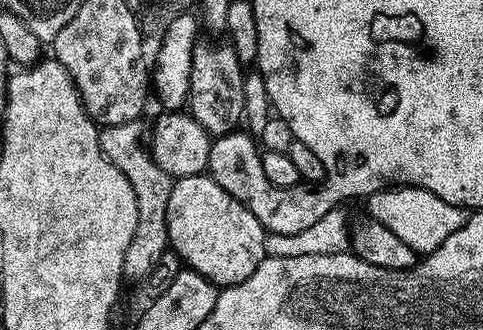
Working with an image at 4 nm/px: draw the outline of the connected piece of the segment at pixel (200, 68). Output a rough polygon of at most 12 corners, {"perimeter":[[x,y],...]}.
{"perimeter":[[231,43],[193,47],[187,108],[213,138],[244,117]]}

